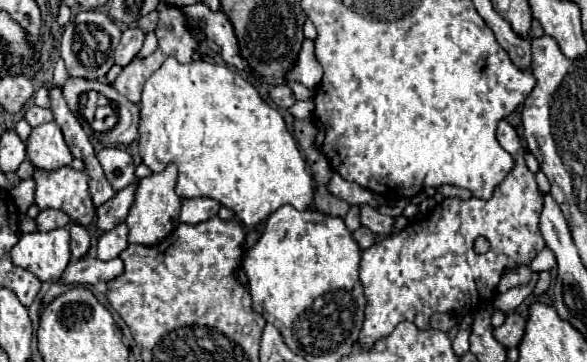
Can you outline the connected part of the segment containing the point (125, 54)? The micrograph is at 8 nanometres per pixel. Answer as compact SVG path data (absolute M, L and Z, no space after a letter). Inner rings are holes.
M139 28L123 30L121 42L119 42L117 50L115 50L115 64L127 66L139 54L139 50L143 46L143 40L145 40L145 34Z

